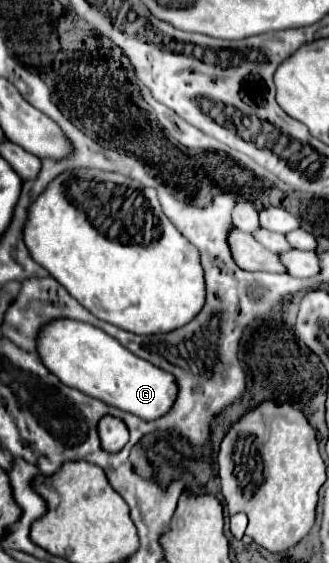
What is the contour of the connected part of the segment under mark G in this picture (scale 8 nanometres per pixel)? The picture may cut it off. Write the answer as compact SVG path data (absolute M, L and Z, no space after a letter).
M55 320L41 330L37 348L43 364L63 384L77 388L87 396L99 398L109 406L135 414L141 420L161 418L171 412L171 406L175 404L179 388L173 374L131 354L115 338L91 324L77 320Z

